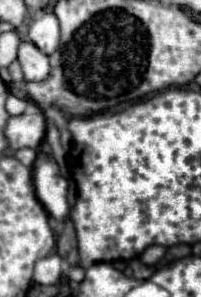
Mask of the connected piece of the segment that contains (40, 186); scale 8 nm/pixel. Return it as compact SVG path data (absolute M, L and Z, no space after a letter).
M38 156L34 168L34 188L46 212L56 218L64 220L68 216L68 180L60 174L60 168L52 156Z

